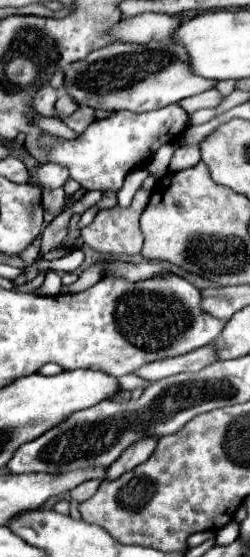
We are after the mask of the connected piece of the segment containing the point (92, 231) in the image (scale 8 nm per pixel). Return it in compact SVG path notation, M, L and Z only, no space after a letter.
M137 190L133 202L129 208L109 208L109 210L101 210L95 220L81 228L81 240L85 246L105 254L105 256L121 256L121 254L137 254L141 250L143 244L143 234L139 230L139 216L145 210L147 202L149 202L151 192L147 190Z

